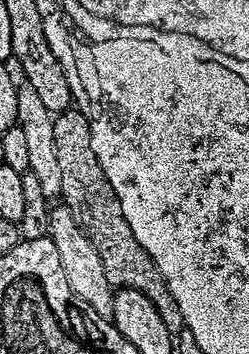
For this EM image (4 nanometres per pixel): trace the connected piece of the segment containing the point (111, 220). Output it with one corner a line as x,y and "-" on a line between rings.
77,109
59,111
54,117
52,134
56,140
56,157
60,161
61,198
77,215
79,224
96,247
111,286
114,289
140,289
140,293
144,293
144,297
156,305
156,313
160,313
160,318
171,333
183,330
182,314
180,305
176,305
176,297
172,297
168,291
160,269
156,269
156,261
152,261
144,245
136,241
136,233
132,233
132,225
128,225
128,217
124,217
124,209
120,209
120,201
112,185
108,185
104,169
100,169
100,161
96,161
88,117
84,117
84,113

